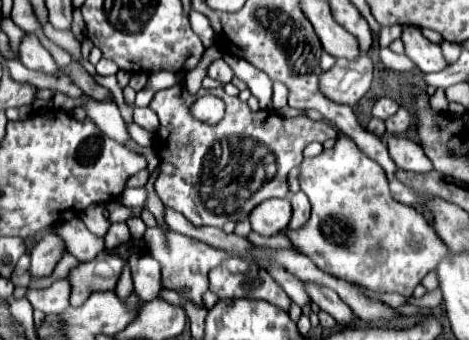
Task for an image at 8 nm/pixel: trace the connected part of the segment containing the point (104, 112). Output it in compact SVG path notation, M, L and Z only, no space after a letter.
M89 99L81 105L81 109L85 109L87 119L91 119L113 141L119 141L121 145L127 145L127 141L131 141L127 133L127 125L121 119L121 113L115 103L99 103Z

